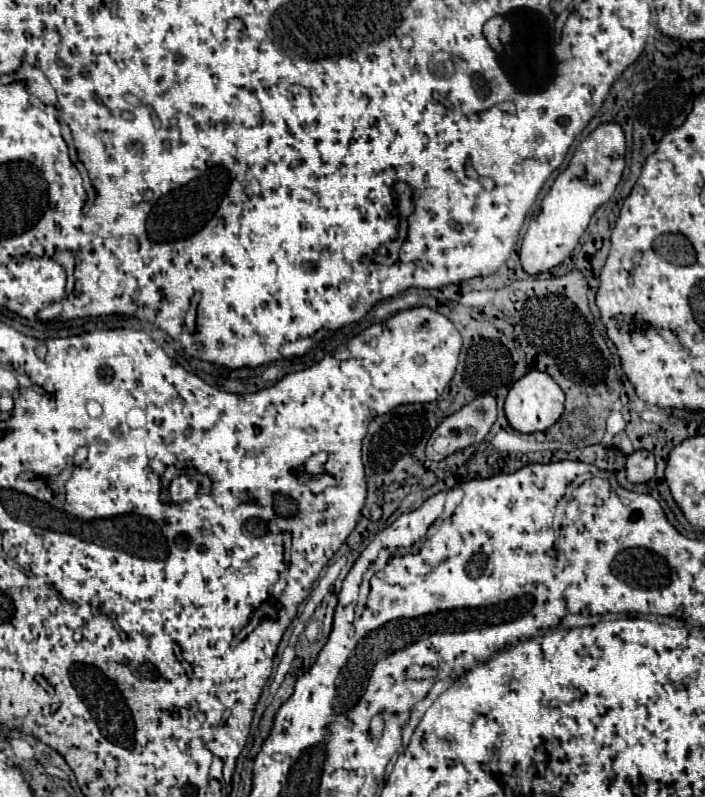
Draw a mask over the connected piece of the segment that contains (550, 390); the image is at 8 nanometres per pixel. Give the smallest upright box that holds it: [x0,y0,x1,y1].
[505,370,565,434]

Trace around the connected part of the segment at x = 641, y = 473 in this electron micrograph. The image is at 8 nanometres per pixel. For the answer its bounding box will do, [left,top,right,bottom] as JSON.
[627,450,655,484]

